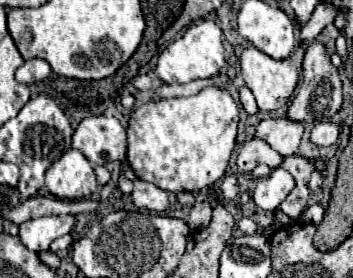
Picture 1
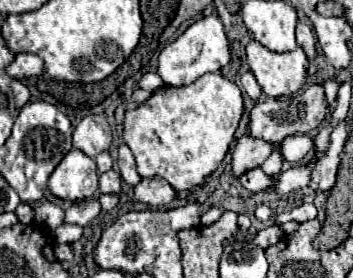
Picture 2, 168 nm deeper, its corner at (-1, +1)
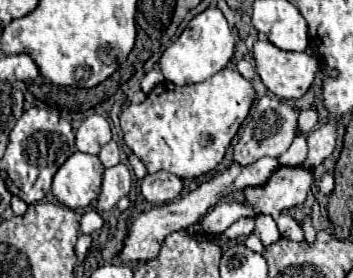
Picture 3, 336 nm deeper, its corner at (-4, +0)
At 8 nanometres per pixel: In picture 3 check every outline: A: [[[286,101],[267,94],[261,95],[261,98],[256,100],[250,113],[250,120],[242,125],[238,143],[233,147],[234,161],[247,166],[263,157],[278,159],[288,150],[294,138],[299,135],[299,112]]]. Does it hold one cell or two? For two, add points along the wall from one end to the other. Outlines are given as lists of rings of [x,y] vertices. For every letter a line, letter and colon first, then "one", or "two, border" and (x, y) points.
A: one

